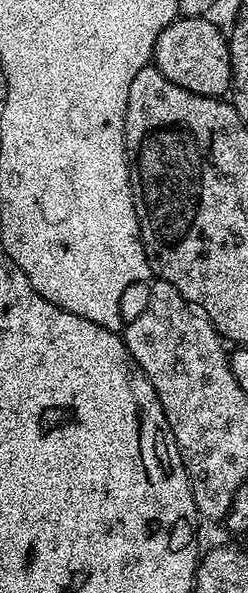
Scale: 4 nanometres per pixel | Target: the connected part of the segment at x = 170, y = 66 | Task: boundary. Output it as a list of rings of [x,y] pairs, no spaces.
[[[182,16],[172,21],[156,38],[152,57],[153,67],[158,69],[168,82],[201,96],[225,97],[230,90],[230,46],[225,31],[221,32],[206,16]]]

